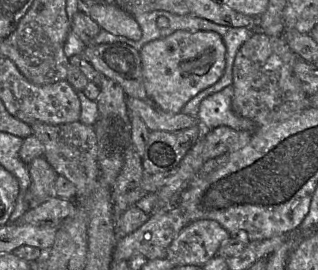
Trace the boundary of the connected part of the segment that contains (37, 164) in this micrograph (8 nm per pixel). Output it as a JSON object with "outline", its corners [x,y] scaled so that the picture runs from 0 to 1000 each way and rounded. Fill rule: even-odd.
{"outline":[[[138,578],[104,589],[88,607],[88,626],[97,678],[82,711],[82,748],[94,770],[110,770],[148,737],[173,730],[170,678],[186,648]]]}

